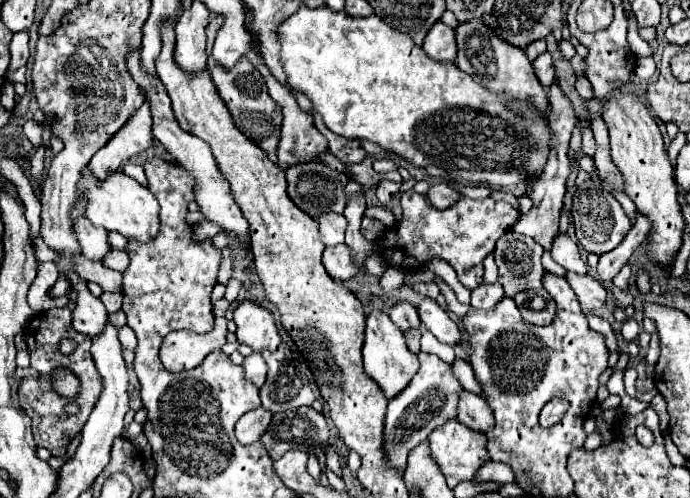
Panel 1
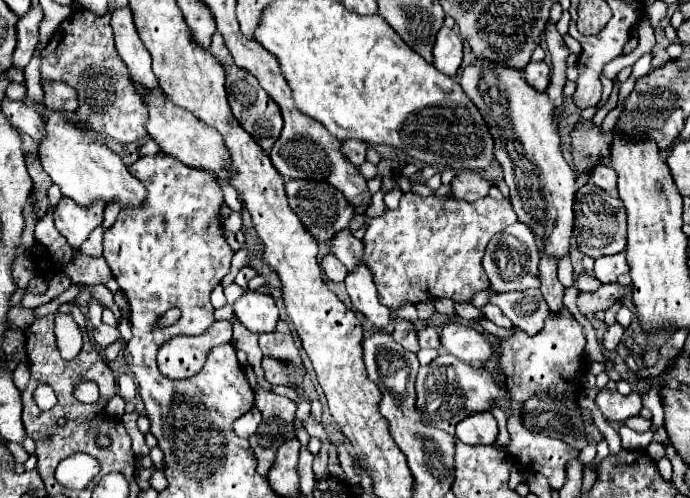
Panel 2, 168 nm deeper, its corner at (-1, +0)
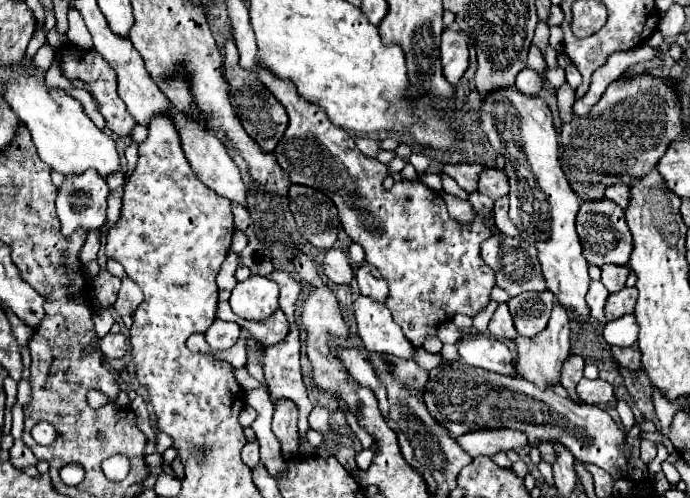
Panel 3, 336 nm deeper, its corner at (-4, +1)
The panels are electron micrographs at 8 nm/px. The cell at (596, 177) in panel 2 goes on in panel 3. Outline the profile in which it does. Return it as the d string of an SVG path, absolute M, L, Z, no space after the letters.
M617 182L613 186L607 186L605 188L605 198L617 202L625 210L629 206L629 186L623 184L623 182Z

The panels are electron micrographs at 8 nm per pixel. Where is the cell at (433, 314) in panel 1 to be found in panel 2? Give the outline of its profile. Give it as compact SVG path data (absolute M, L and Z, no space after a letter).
M446 323L440 327L440 335L444 351L474 367L484 365L494 353L492 343L474 327L460 323Z

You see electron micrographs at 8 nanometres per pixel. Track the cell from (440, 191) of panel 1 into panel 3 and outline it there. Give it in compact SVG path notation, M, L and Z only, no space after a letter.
M485 168L479 174L479 182L477 182L477 192L491 196L493 200L505 196L509 192L509 184L507 184L507 176L501 170L495 168Z

